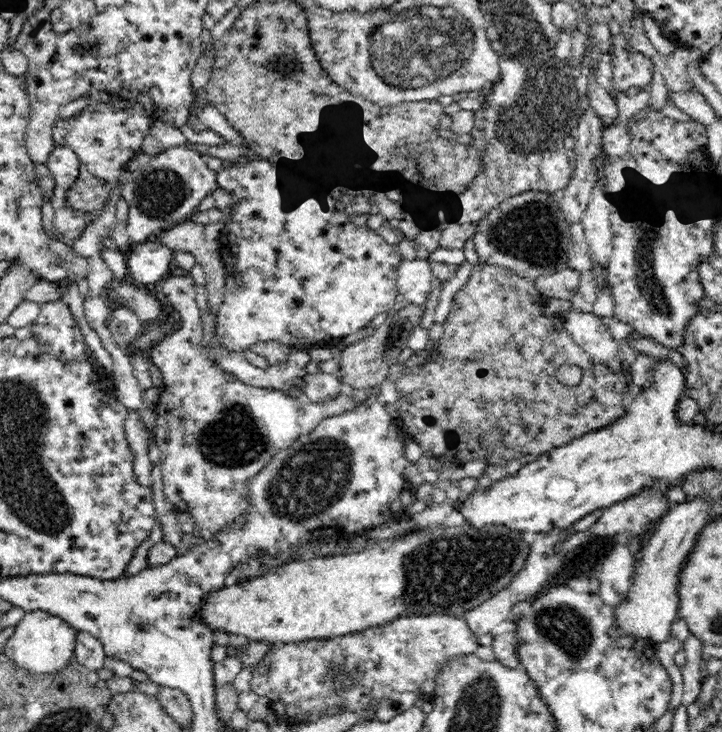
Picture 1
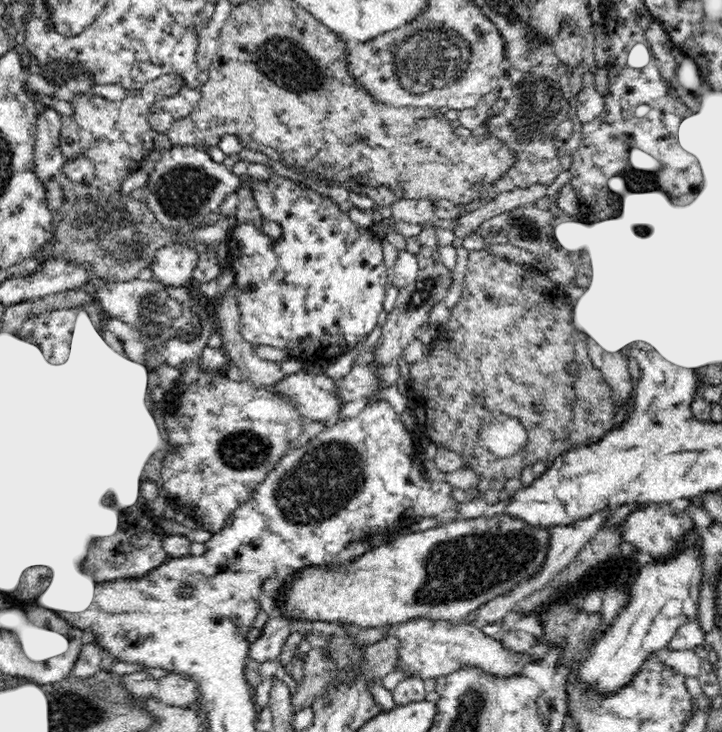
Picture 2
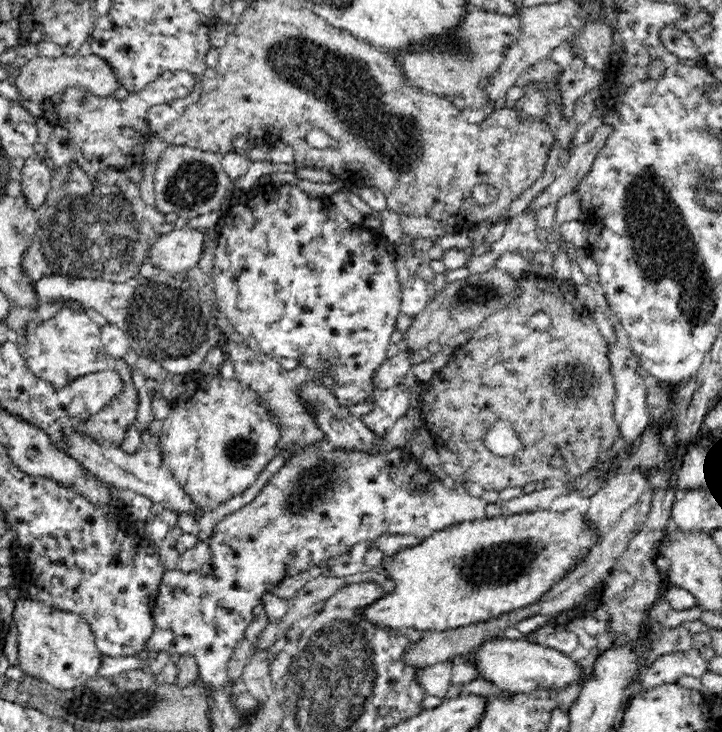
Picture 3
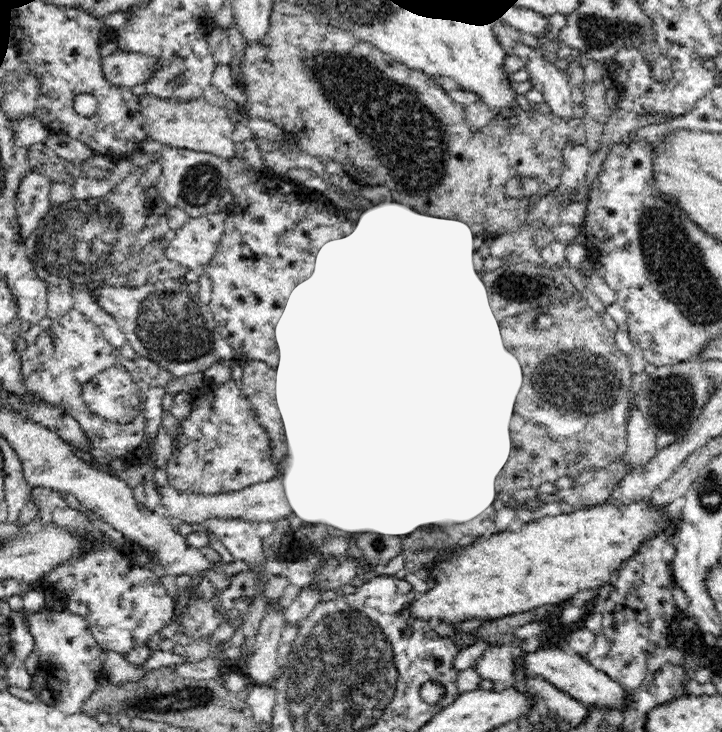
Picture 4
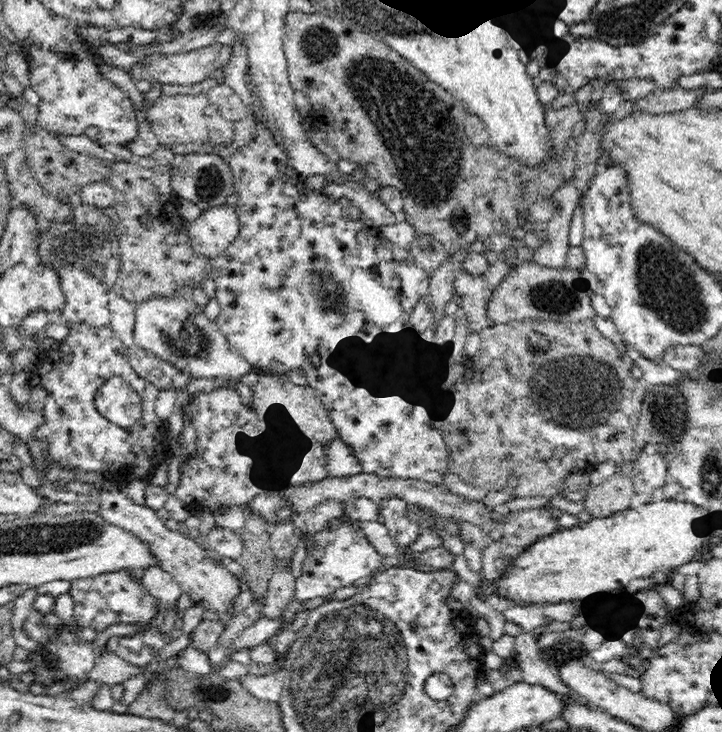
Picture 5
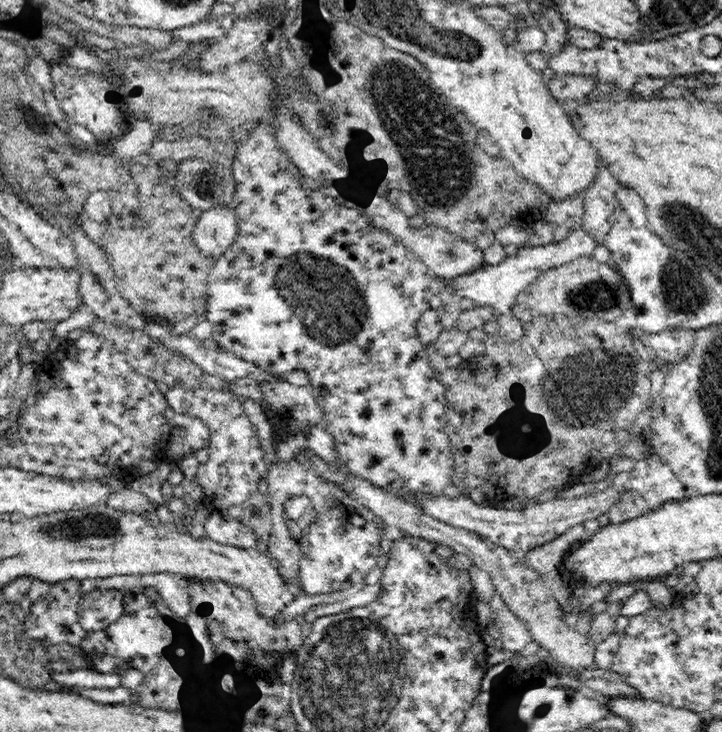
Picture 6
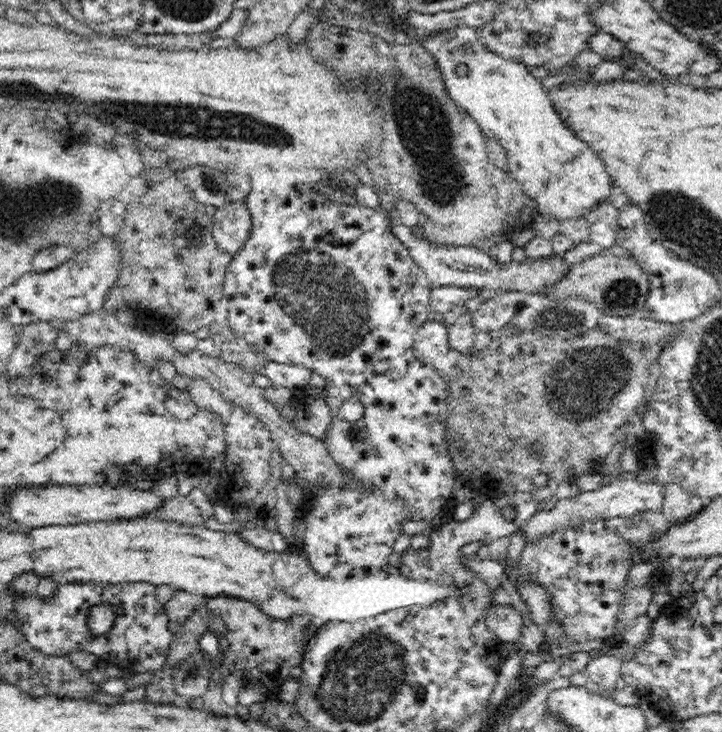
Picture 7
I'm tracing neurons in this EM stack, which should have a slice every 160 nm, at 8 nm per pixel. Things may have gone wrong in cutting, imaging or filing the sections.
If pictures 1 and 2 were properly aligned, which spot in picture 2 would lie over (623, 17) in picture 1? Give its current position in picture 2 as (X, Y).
(619, 19)

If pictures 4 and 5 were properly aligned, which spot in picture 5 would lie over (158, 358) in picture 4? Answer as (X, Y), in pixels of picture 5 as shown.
(161, 361)

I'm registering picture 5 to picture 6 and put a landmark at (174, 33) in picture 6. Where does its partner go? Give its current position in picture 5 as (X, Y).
(176, 37)

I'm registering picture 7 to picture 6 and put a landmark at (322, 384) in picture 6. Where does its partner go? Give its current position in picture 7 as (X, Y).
(326, 382)

